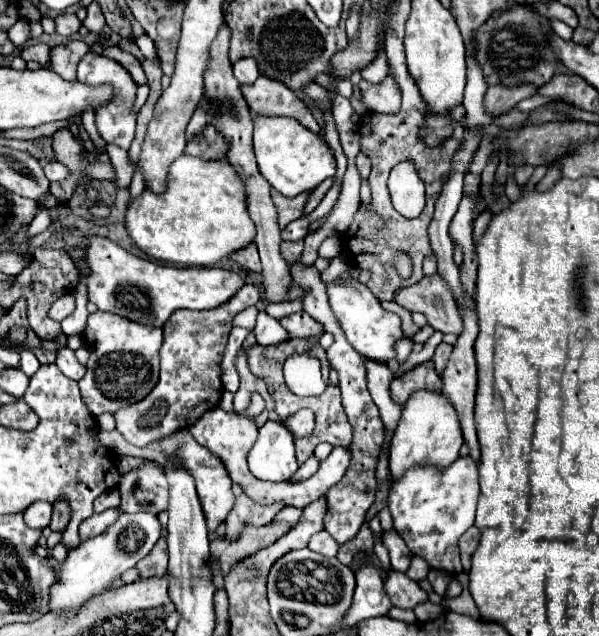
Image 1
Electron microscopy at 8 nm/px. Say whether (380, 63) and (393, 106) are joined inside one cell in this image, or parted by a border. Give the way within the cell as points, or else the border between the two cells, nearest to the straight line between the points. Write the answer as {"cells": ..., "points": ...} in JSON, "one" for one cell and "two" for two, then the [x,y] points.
{"cells":"two","points":[[363,80],[366,80],[366,82],[370,82],[370,84],[381,84],[381,82],[383,82],[383,80],[387,78],[389,73]]}

